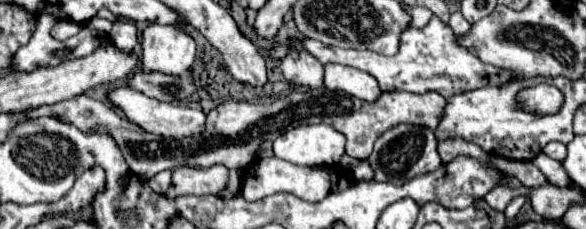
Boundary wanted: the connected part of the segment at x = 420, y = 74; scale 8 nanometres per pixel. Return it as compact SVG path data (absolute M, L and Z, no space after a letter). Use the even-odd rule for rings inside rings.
M437 17L429 21L425 29L407 29L401 35L401 49L393 57L385 57L373 51L357 51L357 49L341 49L323 45L315 39L297 39L299 47L307 53L311 53L317 61L323 65L327 63L341 63L355 67L359 71L365 71L373 75L379 81L381 91L409 91L409 93L425 93L425 91L439 91L445 97L453 97L471 89L479 89L485 85L499 85L513 81L507 71L499 71L499 67L491 67L483 63L479 57L469 53L465 47L461 47L455 39L455 33L451 27L443 25Z

